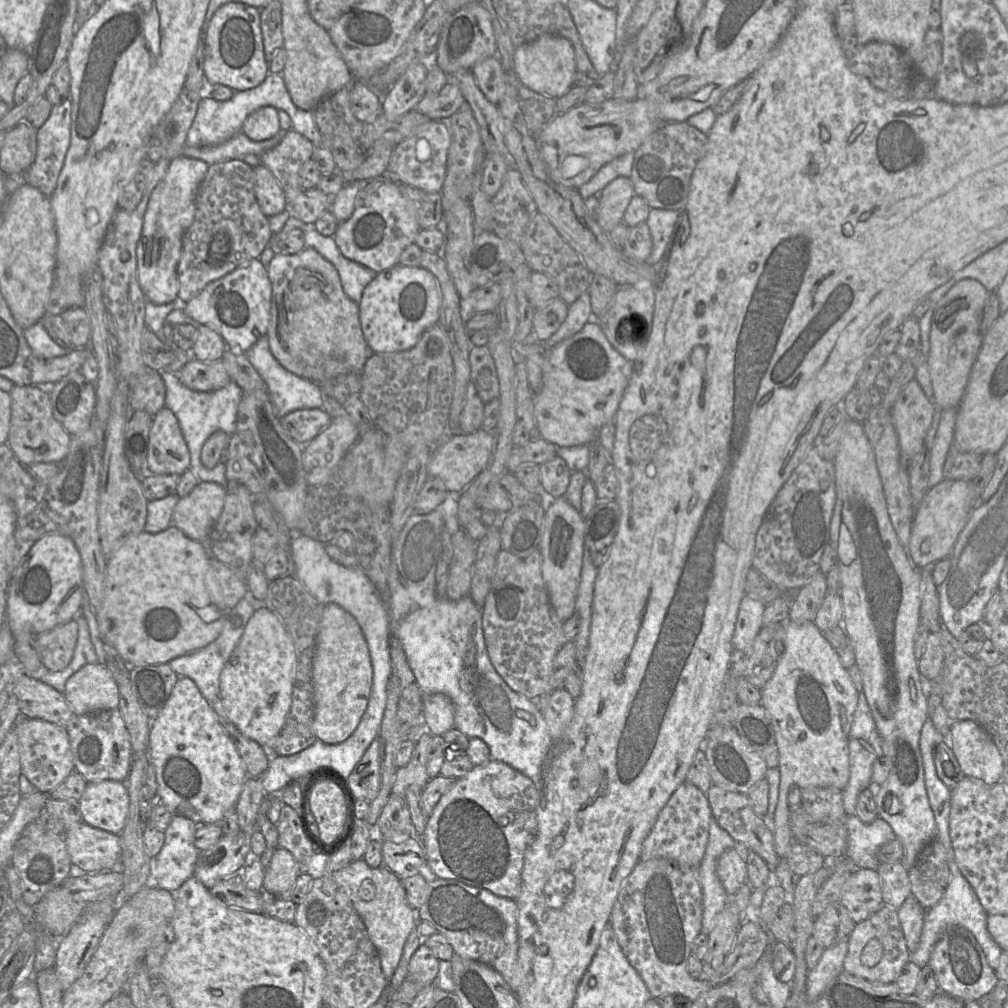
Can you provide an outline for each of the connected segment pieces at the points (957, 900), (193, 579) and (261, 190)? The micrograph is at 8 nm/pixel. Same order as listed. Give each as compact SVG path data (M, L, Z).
M949 799L949 802L944 801L943 805L941 805L941 813L937 813L936 824L938 829L937 837L939 838L947 852L948 864L951 872L951 880L940 902L933 908L926 910L919 945L914 952L910 953L910 962L916 964L920 968L927 966L929 963L931 952L936 942L940 939L943 933L948 928L959 925L968 929L974 935L975 939L981 946L986 956L989 966L993 970L995 970L998 968L1002 949L993 940L987 930L988 913L982 907L976 893L974 892L969 882L962 875L955 862L954 851L949 834L950 809L951 807Z
M173 524L158 533L142 531L122 542L108 559L106 567L105 590L100 611L96 614L99 630L105 641L113 646L121 655L123 660L130 666L168 664L175 658L194 653L213 642L221 633L224 626L227 611L221 610L212 602L206 587L206 572L208 570L209 557L203 545L186 536Z
M262 164L253 167L255 195L261 211L268 217L287 208L287 199L272 172Z

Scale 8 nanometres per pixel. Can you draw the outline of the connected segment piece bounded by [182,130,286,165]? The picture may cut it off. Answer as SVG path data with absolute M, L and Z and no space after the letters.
M242 131L232 136L227 141L211 146L192 147L185 146L182 155L200 159L208 165L232 159L242 159L243 156L252 154L260 157L264 152L275 147L286 131L281 131L274 137L263 141L252 141Z

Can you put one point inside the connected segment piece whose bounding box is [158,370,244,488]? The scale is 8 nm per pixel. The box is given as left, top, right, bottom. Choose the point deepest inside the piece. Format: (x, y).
(200, 414)

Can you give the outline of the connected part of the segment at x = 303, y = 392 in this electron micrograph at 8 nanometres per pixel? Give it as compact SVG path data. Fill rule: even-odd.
M267 336L260 338L246 352L246 357L267 385L267 391L278 417L295 410L322 408L321 389L318 383L298 377L283 368L270 351Z

